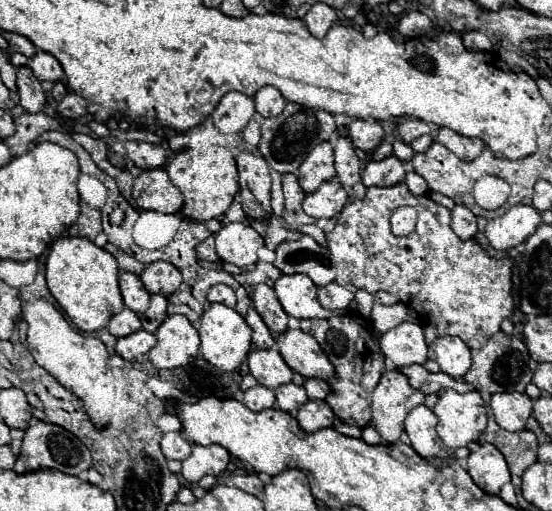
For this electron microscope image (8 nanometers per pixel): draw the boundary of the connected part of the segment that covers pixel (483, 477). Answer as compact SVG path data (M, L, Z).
M481 443L481 447L469 453L465 461L469 475L483 491L499 493L499 489L509 481L507 463L491 443Z

